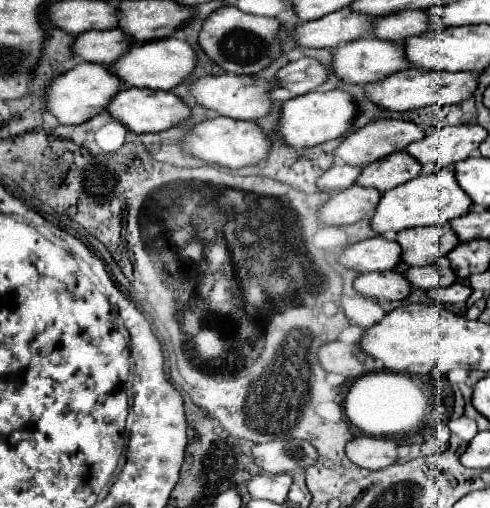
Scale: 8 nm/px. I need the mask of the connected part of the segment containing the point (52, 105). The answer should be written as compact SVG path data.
M80 62L66 74L60 74L52 80L46 92L46 110L52 112L60 124L82 124L102 110L108 108L110 100L124 88L124 82L108 68L92 62Z

